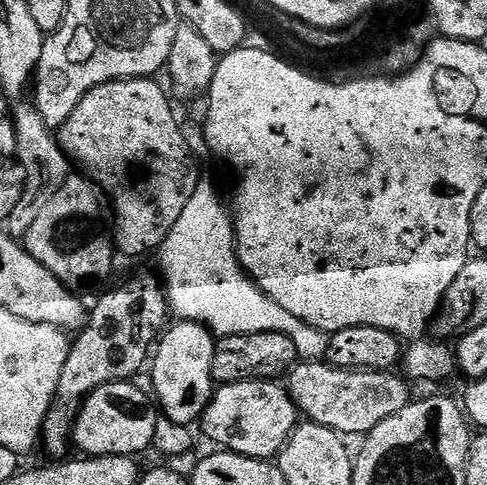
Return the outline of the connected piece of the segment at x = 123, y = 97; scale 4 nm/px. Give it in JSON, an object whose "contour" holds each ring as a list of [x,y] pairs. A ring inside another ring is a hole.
{"contour":[[[126,77],[122,81],[107,81],[87,91],[81,99],[79,105],[71,111],[71,115],[66,119],[65,124],[59,130],[59,144],[70,158],[74,157],[79,164],[82,165],[84,172],[89,175],[95,174],[96,180],[100,183],[104,190],[107,190],[108,196],[111,198],[111,213],[113,205],[113,213],[117,218],[111,221],[111,236],[115,242],[116,248],[121,249],[125,253],[149,253],[160,250],[165,244],[167,235],[175,227],[175,223],[179,219],[179,215],[183,215],[183,207],[187,207],[187,203],[191,199],[191,195],[195,195],[199,178],[197,178],[197,165],[193,162],[191,154],[191,146],[185,142],[185,130],[182,122],[177,122],[177,117],[173,114],[174,102],[171,100],[170,94],[165,93],[156,85],[156,80],[147,77]],[[97,153],[109,153],[109,157],[105,157],[97,165]]]}

